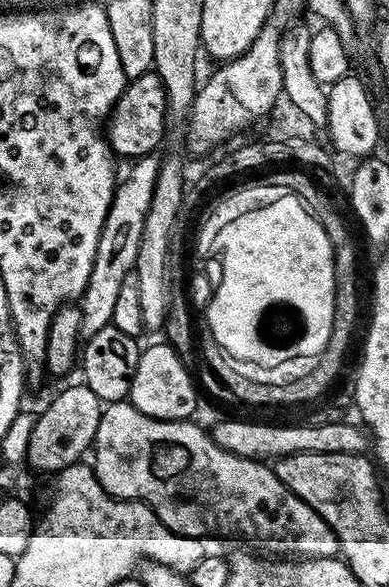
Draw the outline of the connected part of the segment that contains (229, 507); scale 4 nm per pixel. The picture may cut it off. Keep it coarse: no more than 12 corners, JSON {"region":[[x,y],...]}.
{"region":[[102,408],[95,475],[194,539],[334,559],[266,462],[195,421]]}

